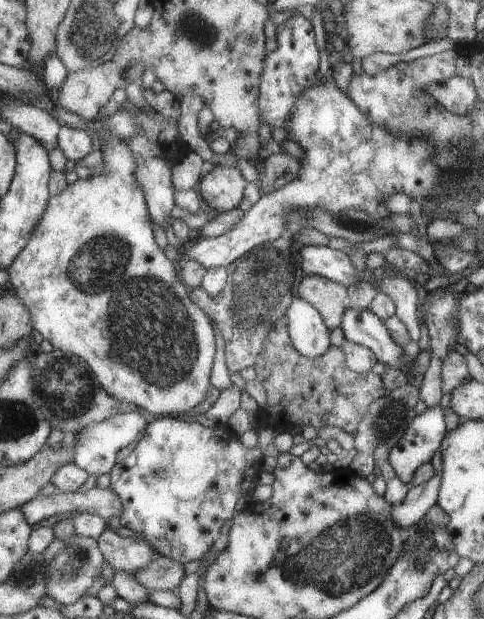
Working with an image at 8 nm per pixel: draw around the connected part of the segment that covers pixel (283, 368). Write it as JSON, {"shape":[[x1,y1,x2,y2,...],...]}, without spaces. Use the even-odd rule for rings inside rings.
{"shape":[[286,318,277,320,277,325,269,330,254,370,268,394,268,404,265,409,257,407,253,412,258,414,259,426,270,426,279,433,289,433,290,425,309,425,309,428,315,426,317,429,326,425,341,428,353,435,371,402,387,392,381,376,375,372,359,374,350,370,341,347,329,346,329,350,318,358,302,355,293,348],[301,380,310,381,308,402,299,398]]}

